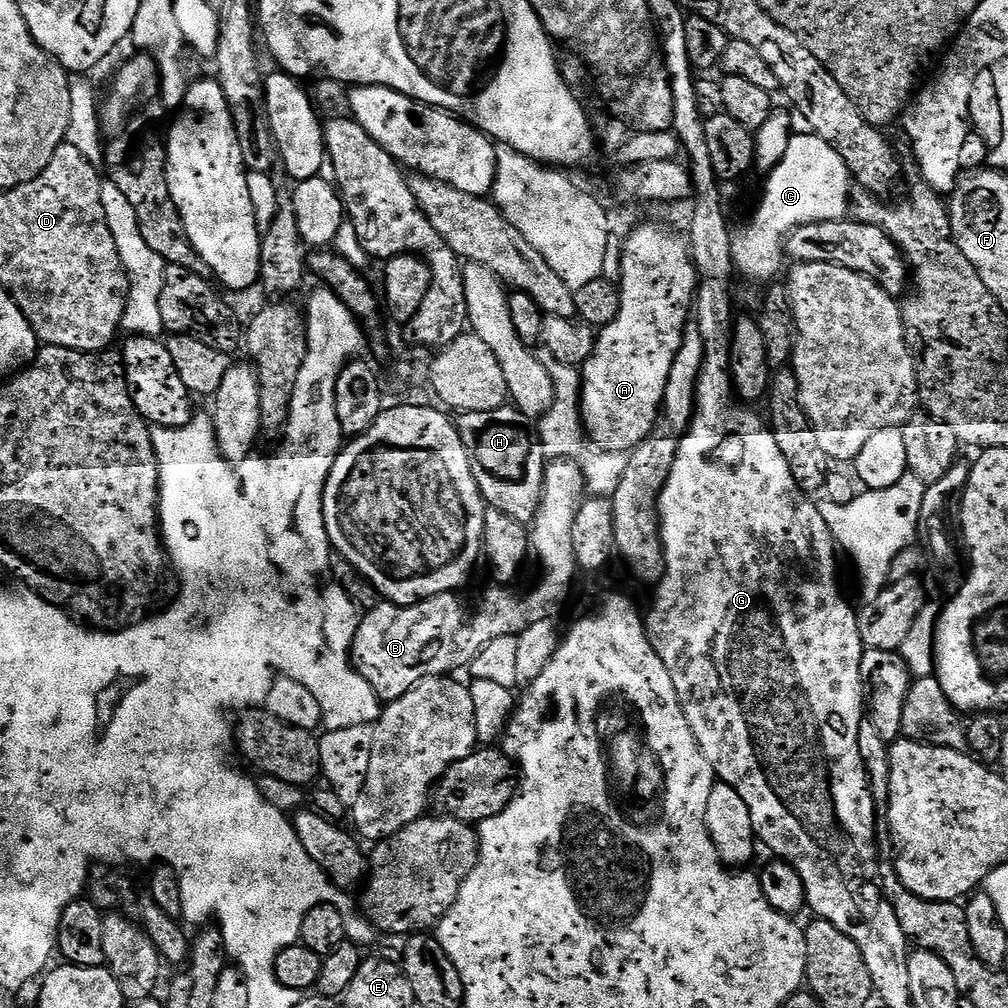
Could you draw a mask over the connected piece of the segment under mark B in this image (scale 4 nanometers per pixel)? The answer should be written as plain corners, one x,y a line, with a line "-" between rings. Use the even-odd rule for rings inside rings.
492,586
492,589
479,600
472,596
463,604
459,600
459,595
443,592
437,596
431,596
425,600
420,600
416,604
389,604
379,602
367,613
366,611
360,617
360,625
354,634
352,643
352,666
374,690
376,697
382,702
391,702
402,698
406,690
410,690
418,682
422,682
431,676
446,676
456,674
459,668
467,669
473,659
482,649
493,642
496,638
502,638
503,635
519,636
532,623
545,619
549,611
549,604
544,601
543,595
539,591
532,592
529,596
516,596
504,586
-
516,600
516,612
520,617
516,620
516,612
510,605

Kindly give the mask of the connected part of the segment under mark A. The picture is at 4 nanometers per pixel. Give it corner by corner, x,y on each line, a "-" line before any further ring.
640,224
625,239
620,253
620,279
618,287
620,289
620,305
618,306
618,318
610,322
606,327
599,329
596,345
590,354
590,358
582,366
582,383
580,386
580,418
584,421
584,431
595,447
606,452
626,452
649,439
653,435
652,427
658,424
658,417
662,412
664,402
664,391
666,390
666,378
670,378
670,366
674,366
674,354
678,354
678,346
684,337
684,330
690,320
690,309
694,304
696,286
698,283
698,273
696,263
692,260
692,249
689,241
684,240
672,228
667,228
664,224

